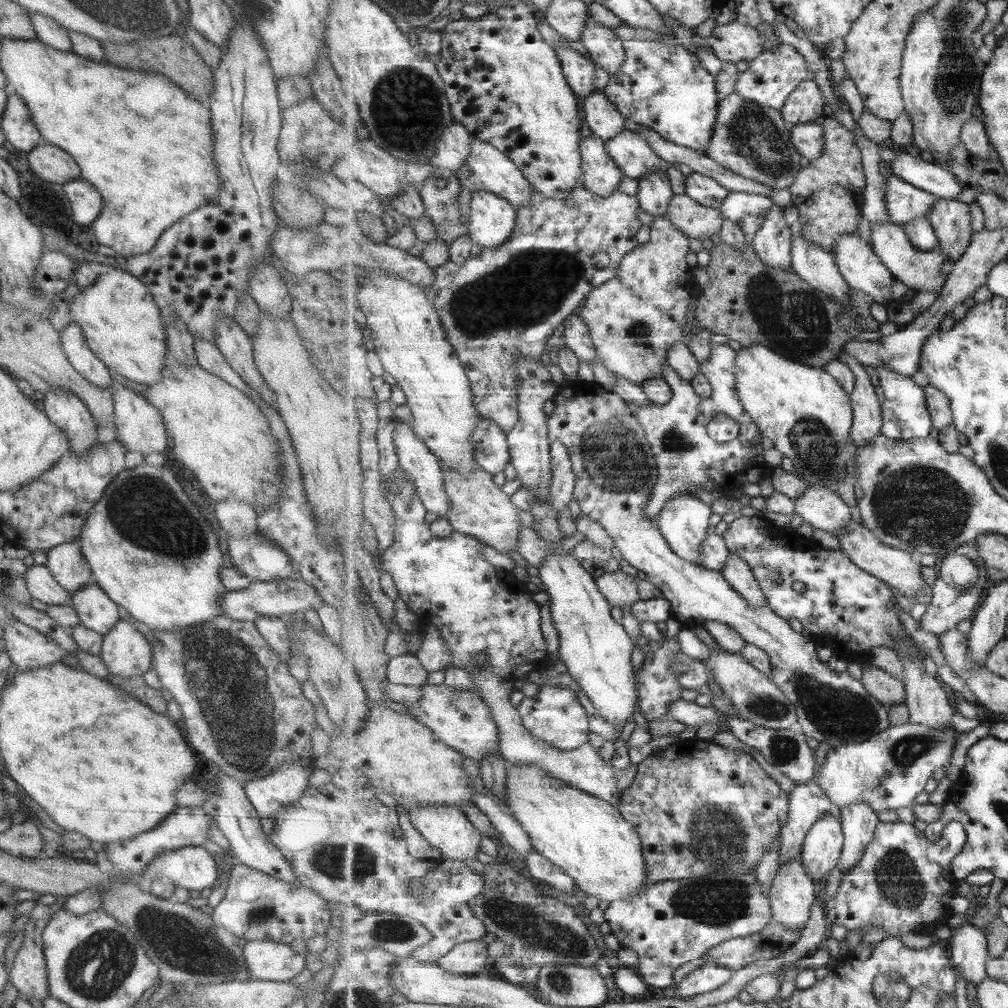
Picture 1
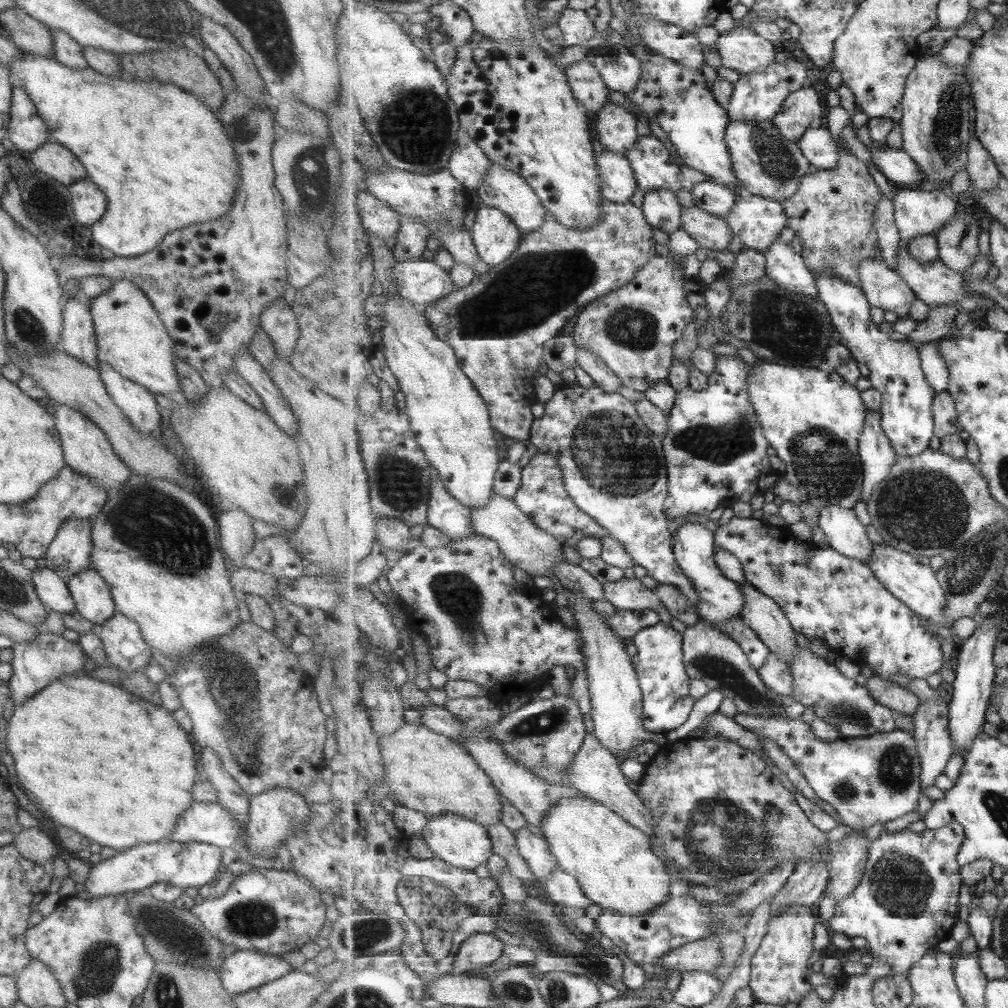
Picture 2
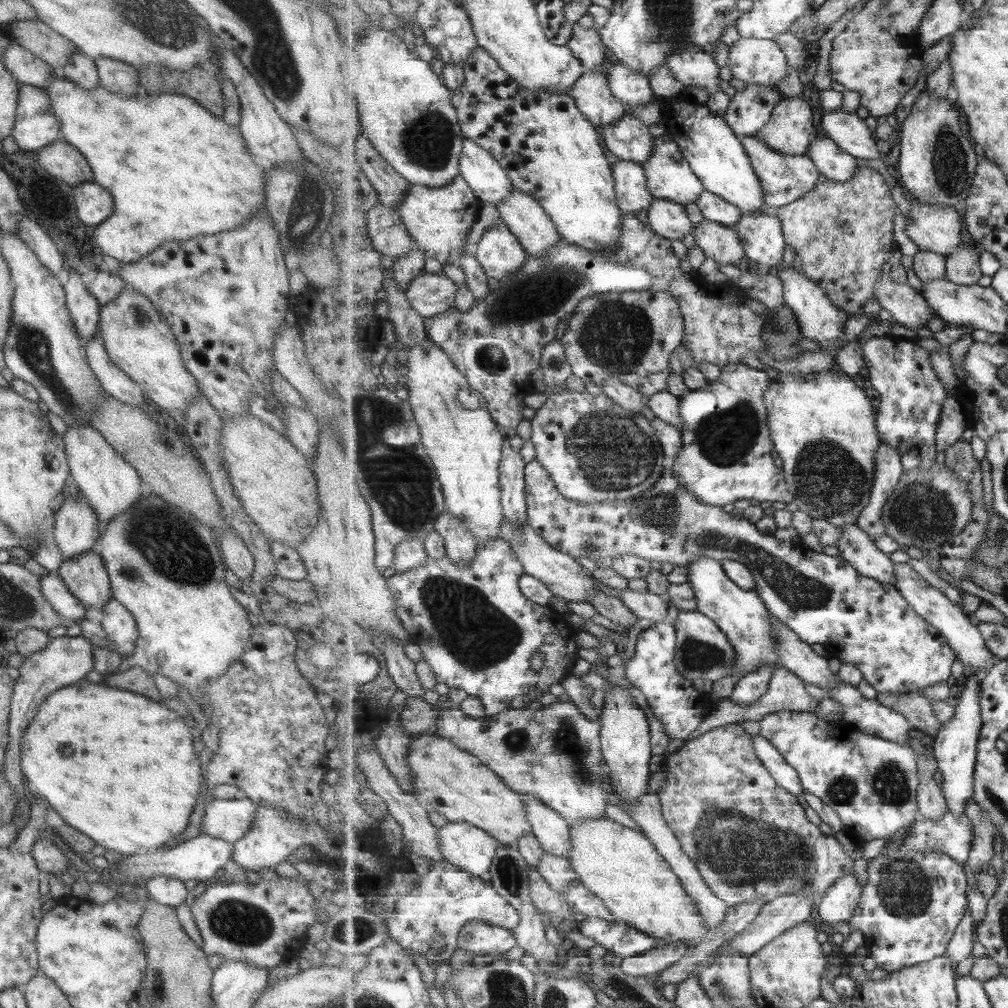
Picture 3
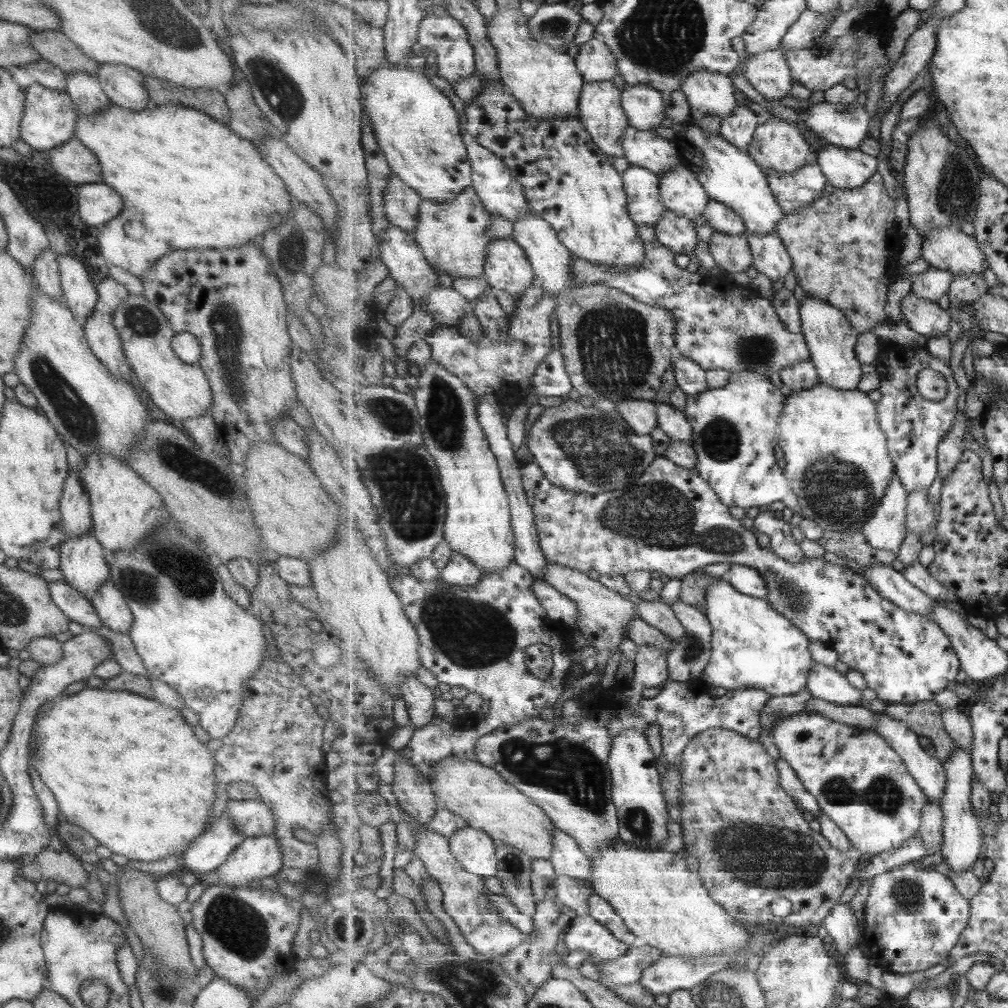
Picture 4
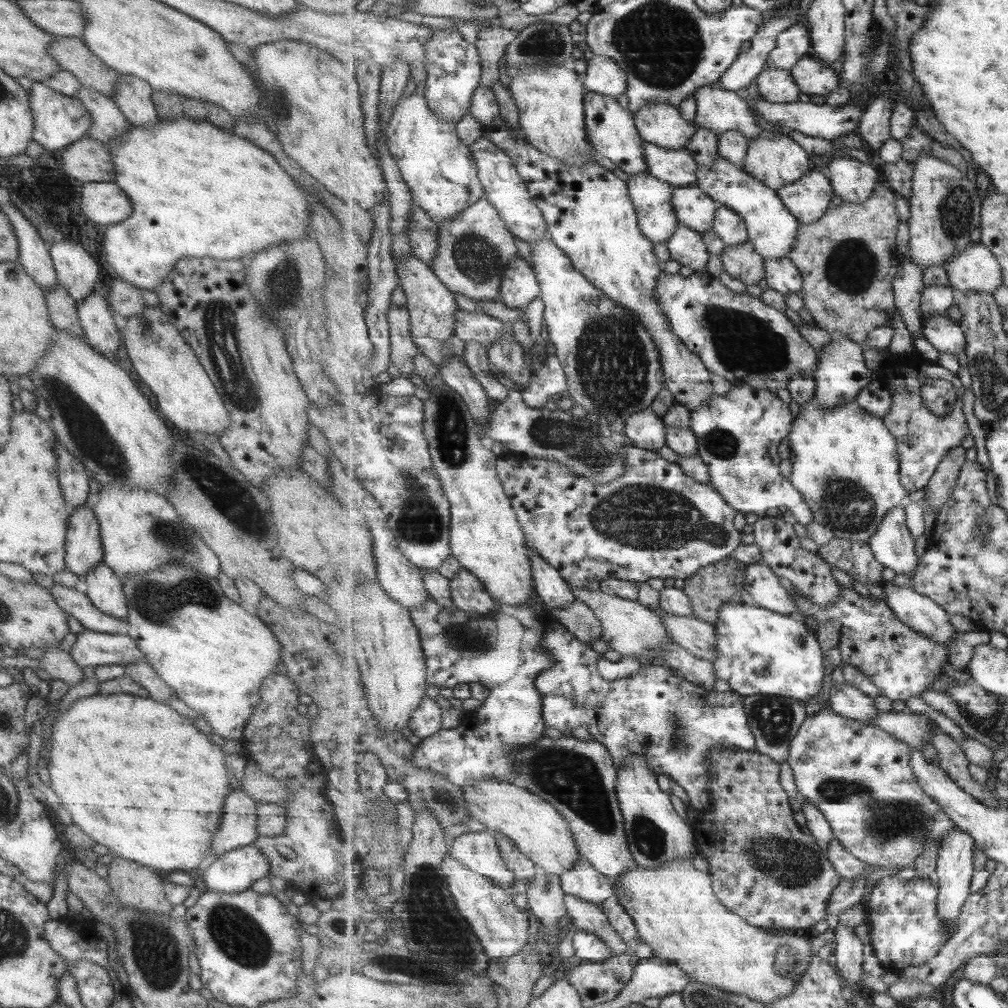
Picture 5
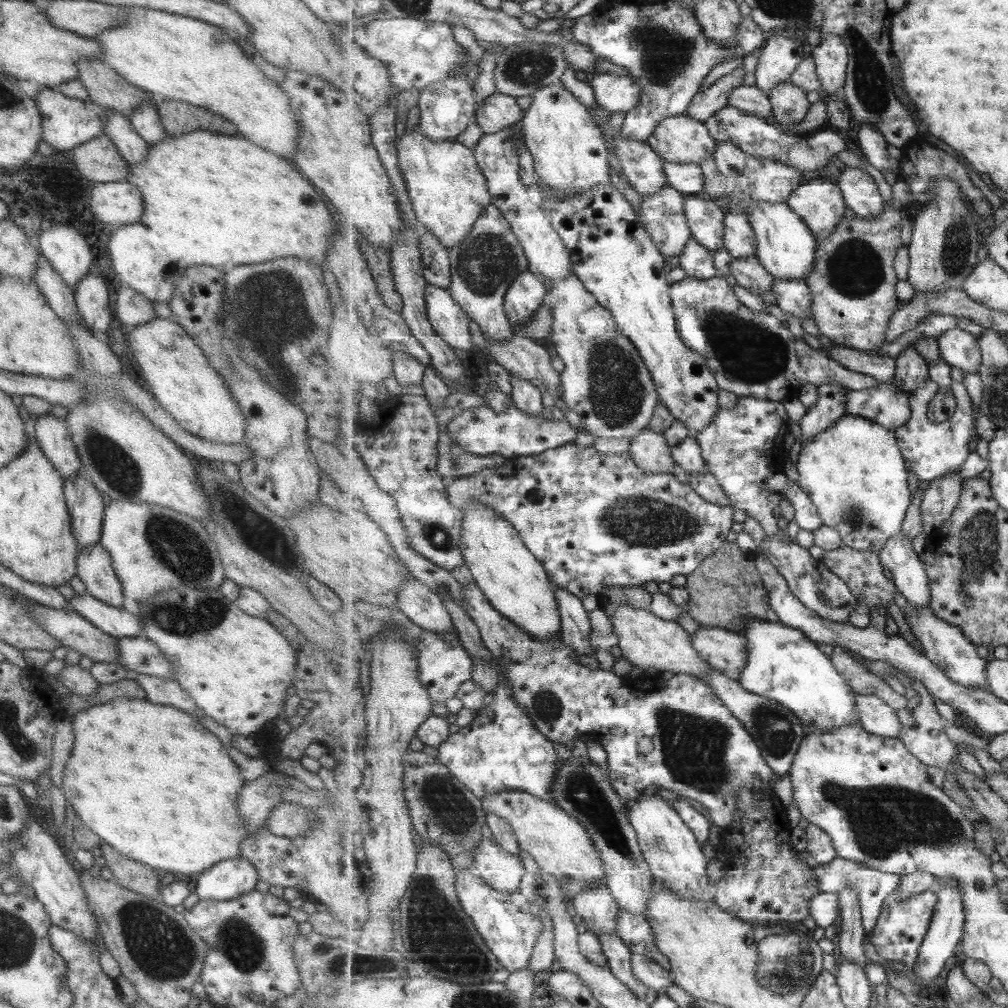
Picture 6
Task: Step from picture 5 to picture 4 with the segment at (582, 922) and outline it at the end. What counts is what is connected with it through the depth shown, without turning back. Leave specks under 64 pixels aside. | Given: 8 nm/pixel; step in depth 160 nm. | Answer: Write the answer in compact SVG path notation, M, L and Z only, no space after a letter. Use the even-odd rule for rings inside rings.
M557 875L555 888L557 888L558 900L565 907L569 907L569 909L573 910L577 916L591 915L589 899L591 899L594 894L592 885L569 876Z

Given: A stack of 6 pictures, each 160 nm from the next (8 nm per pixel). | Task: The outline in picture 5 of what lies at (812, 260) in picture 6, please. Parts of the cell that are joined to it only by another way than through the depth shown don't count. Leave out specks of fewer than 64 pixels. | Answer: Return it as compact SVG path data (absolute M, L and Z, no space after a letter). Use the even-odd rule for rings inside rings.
M722 156L713 168L699 164L698 185L721 206L737 211L748 226L750 241L764 258L788 258L798 241L801 222L791 214L780 194L769 185L753 178L743 168L738 168Z

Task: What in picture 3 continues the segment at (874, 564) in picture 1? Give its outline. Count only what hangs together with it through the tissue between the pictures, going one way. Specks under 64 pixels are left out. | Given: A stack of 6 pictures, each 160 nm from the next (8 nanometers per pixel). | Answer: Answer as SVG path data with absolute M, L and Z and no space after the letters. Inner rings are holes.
M895 563L895 566L898 582L893 586L900 590L900 593L923 618L926 618L941 631L942 635L945 635L948 643L958 656L958 660L962 661L964 666L977 672L983 670L995 654L991 652L977 622L971 622L971 618L963 612L959 604L954 603L947 595L929 584L909 563Z

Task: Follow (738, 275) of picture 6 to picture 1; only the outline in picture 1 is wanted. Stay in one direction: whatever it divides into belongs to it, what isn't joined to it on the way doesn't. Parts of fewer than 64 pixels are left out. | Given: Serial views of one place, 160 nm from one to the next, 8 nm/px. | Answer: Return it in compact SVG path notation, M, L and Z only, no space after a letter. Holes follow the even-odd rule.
M687 194L674 195L667 218L686 235L700 241L720 234L725 222L719 209L702 206Z

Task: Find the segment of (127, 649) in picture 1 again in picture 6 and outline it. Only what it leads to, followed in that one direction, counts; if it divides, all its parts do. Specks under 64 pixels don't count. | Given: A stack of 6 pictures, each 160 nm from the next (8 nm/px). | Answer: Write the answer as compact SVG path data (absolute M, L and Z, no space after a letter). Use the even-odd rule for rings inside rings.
M100 543L80 548L76 554L76 575L93 598L109 606L128 607L109 553Z

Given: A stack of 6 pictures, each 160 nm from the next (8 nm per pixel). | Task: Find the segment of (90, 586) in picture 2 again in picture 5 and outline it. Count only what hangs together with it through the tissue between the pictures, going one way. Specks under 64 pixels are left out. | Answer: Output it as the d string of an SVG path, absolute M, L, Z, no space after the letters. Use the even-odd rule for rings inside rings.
M86 503L69 509L65 534L66 570L83 576L91 567L102 562L99 525L92 507Z

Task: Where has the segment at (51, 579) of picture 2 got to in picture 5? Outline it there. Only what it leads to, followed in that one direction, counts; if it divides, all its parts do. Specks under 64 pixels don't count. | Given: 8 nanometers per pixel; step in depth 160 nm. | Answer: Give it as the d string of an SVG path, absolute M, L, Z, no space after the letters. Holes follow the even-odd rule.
M57 583L49 591L57 606L65 613L73 615L85 629L113 634L126 621L97 610L83 593L73 587L68 588Z

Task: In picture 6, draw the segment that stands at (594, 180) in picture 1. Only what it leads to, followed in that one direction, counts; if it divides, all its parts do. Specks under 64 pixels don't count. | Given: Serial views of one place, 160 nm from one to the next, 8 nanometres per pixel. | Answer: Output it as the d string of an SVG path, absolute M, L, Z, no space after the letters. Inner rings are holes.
M668 185L659 194L642 197L638 211L642 225L665 258L680 257L692 240L692 230L685 214L687 196Z

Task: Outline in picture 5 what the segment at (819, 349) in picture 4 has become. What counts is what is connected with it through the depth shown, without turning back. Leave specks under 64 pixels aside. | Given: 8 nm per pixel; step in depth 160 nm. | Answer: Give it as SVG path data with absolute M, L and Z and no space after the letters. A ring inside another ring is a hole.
M833 332L834 342L830 342L820 354L820 364L813 374L816 378L815 400L819 405L831 409L855 401L861 391L872 382L873 372L865 364L864 347L851 340L844 332Z

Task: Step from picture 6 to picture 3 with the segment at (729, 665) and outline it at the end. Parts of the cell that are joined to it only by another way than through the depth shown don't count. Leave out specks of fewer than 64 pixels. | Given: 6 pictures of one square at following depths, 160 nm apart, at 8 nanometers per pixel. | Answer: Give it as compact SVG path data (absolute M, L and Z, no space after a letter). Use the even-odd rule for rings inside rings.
M631 588L621 593L621 599L639 618L647 618L652 624L669 620L669 601L666 596L653 594L649 590L635 592Z

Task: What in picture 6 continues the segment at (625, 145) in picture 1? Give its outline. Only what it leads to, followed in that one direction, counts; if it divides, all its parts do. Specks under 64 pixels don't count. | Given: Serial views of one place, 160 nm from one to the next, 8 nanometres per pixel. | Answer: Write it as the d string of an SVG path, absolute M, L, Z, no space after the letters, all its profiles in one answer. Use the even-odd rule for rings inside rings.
M687 195L685 214L692 230L692 238L708 248L712 254L725 244L725 216L723 203L713 200L707 195Z

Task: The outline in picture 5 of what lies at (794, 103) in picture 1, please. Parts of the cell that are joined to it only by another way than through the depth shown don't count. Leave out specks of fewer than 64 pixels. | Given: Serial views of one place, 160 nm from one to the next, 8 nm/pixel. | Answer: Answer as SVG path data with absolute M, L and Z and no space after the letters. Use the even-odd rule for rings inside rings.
M764 130L757 138L753 138L748 148L746 166L743 168L753 178L769 185L773 190L781 190L784 186L801 180L811 170L809 153L805 152L795 140L787 135L775 135L772 131Z

